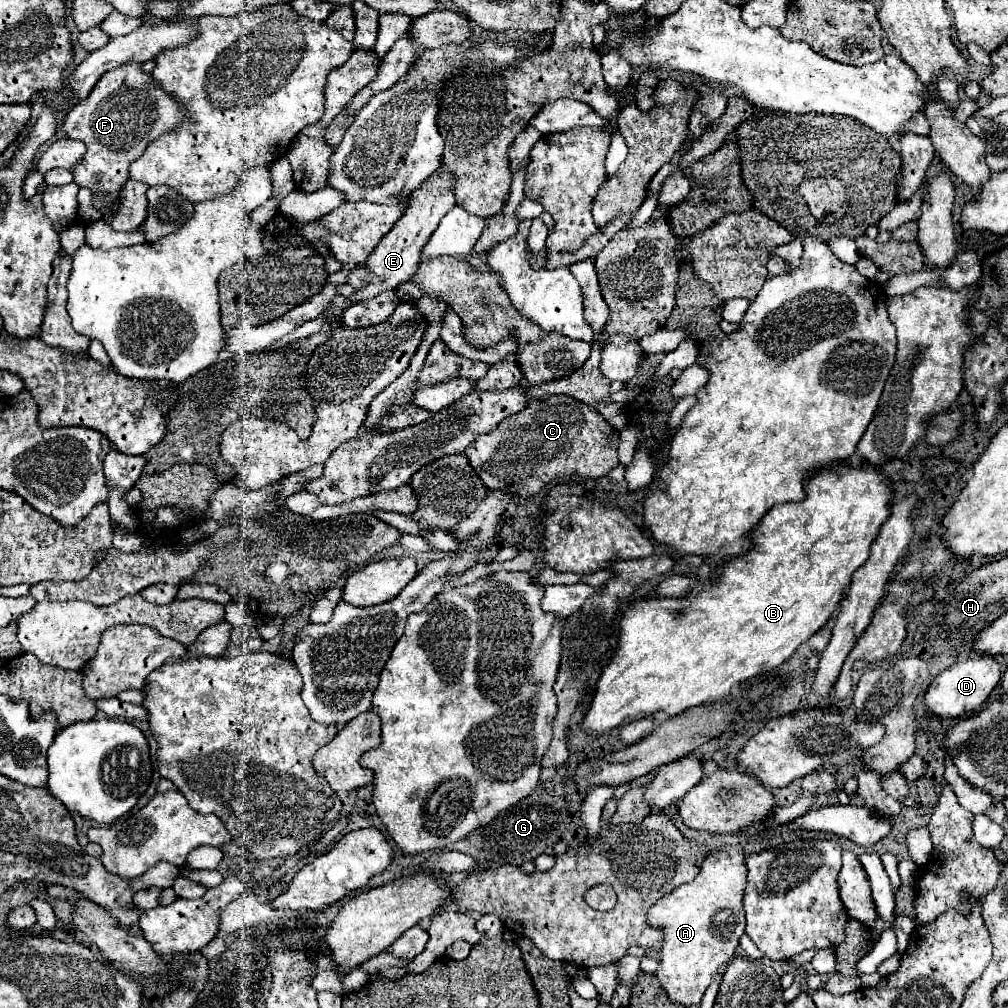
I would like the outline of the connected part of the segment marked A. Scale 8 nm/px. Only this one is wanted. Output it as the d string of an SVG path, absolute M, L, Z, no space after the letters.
M741 844L725 846L725 848L709 854L703 860L703 866L693 882L675 888L671 894L667 894L665 898L659 898L649 908L647 924L663 930L663 944L657 950L659 952L659 958L657 958L659 970L655 972L655 978L665 988L671 1002L683 1004L683 1006L685 1004L687 1006L699 1004L705 990L713 982L715 974L723 968L723 964L727 964L735 956L737 946L739 946L739 938L745 930L745 912L743 912L743 904L741 904L743 890L747 884L745 876L747 876L747 870L745 870L745 856L743 856Z

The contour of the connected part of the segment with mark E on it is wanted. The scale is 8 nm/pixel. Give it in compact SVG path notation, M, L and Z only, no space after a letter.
M439 168L433 176L429 176L419 190L415 190L407 204L405 204L405 212L403 216L399 218L399 222L393 226L393 230L375 246L373 254L369 254L367 258L367 270L369 274L373 274L371 282L367 284L367 288L361 288L361 290L355 290L353 296L337 296L329 302L327 310L323 314L327 314L331 318L331 322L323 324L321 332L327 332L331 334L333 330L341 328L343 326L343 312L353 306L355 302L359 300L365 300L365 298L373 298L377 296L381 290L387 290L387 288L397 288L401 282L407 282L411 278L411 274L415 272L417 264L419 264L419 254L421 254L421 248L429 242L429 236L433 234L433 230L439 226L441 218L455 206L455 192L453 192L453 174L445 174L445 168Z

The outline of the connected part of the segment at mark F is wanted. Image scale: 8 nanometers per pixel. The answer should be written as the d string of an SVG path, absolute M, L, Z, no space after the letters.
M135 62L105 72L91 94L63 118L63 132L67 138L81 140L87 146L83 158L73 166L73 178L81 188L109 198L111 212L103 216L107 222L121 208L121 190L129 180L129 166L133 160L141 158L149 142L175 130L183 120L185 110L175 102L175 96L161 90L153 74L145 72L143 66Z

